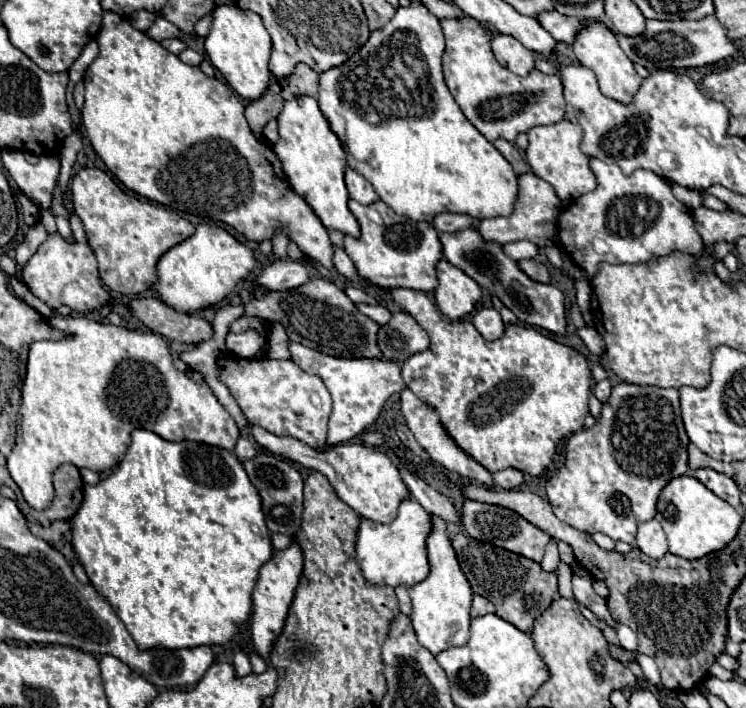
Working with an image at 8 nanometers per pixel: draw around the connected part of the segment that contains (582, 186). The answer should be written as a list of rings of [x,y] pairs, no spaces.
[[[561,120],[551,126],[535,126],[527,132],[529,136],[529,148],[525,152],[527,164],[531,166],[531,172],[553,186],[555,194],[561,202],[571,202],[591,190],[595,190],[597,182],[593,172],[589,170],[589,156],[585,156],[579,150],[581,144],[581,128],[569,120]]]

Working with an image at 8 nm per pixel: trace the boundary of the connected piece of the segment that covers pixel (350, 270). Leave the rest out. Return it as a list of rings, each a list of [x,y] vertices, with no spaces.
[[[333,246],[333,264],[335,264],[337,272],[343,274],[345,278],[349,278],[349,280],[353,280],[353,282],[359,282],[359,284],[365,284],[365,282],[357,276],[351,258],[349,258],[349,256],[345,254],[345,250],[339,248],[339,246]]]

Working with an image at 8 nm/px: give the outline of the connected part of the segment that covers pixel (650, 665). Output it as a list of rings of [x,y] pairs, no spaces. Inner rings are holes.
[[[643,656],[643,658],[639,658],[639,666],[641,666],[641,670],[645,672],[645,676],[651,680],[651,684],[663,688],[663,684],[659,682],[659,670],[657,670],[657,664],[655,664],[653,660],[649,660],[649,658]]]

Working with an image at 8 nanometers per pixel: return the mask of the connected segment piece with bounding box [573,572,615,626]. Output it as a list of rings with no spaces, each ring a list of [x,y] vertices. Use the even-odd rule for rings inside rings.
[[[573,572],[573,594],[579,602],[583,602],[587,608],[591,608],[601,620],[605,620],[609,626],[613,626],[613,618],[609,616],[607,610],[607,602],[591,588],[591,580],[587,576],[579,576],[577,572]]]

